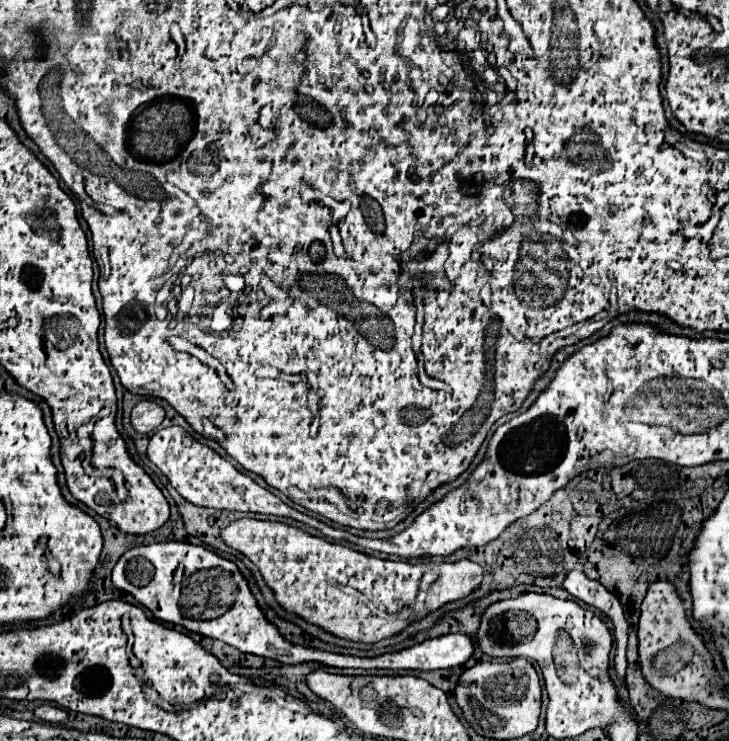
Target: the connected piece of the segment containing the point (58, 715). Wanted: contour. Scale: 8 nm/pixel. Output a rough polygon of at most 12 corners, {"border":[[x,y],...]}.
{"border":[[43,703],[35,717],[47,723],[63,723],[67,711]]}

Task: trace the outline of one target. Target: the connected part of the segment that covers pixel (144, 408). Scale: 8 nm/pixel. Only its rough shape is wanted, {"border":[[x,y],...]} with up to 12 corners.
{"border":[[155,401],[131,411],[131,425],[141,435],[153,433],[165,411]]}

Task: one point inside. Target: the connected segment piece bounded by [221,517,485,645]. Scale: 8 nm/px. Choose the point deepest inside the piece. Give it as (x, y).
(331, 586)

